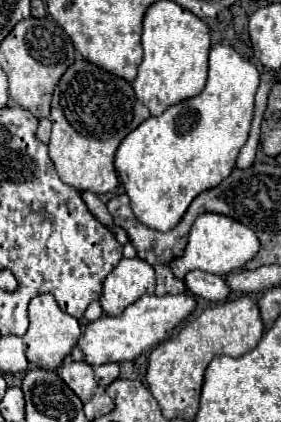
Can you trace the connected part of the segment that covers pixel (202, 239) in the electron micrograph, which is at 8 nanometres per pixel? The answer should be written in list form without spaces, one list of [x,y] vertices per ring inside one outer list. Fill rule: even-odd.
[[[204,213],[194,221],[194,225],[190,229],[188,245],[186,245],[184,253],[178,259],[172,259],[168,263],[168,267],[174,273],[174,277],[180,281],[184,281],[184,275],[194,269],[224,277],[236,269],[242,269],[258,253],[258,247],[260,247],[260,241],[250,227],[246,227],[226,215]]]

